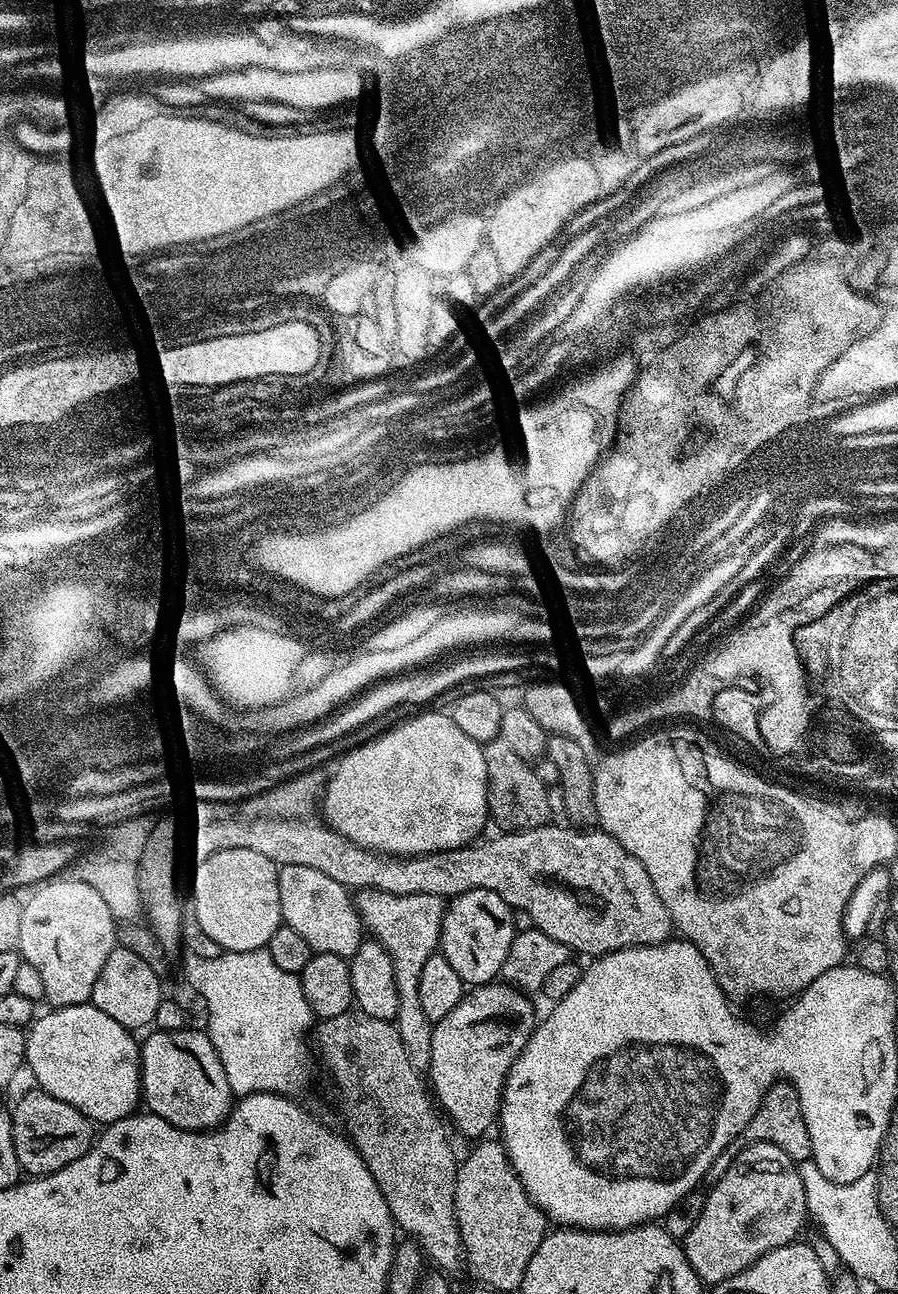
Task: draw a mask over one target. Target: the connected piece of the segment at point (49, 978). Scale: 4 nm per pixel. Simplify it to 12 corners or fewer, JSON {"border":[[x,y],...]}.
{"border":[[86,882],[22,903],[18,951],[52,1008],[91,1001],[118,920]]}

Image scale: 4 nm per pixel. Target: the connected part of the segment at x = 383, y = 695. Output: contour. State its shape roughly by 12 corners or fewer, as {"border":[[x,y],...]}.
{"border":[[484,654],[440,670],[394,676],[312,732],[322,745],[389,708],[439,699],[456,684],[528,664],[520,654]]}

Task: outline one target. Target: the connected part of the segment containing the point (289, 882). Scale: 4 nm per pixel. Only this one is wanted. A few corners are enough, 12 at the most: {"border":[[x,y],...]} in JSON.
{"border":[[313,867],[277,871],[281,921],[313,953],[364,943],[353,893]]}

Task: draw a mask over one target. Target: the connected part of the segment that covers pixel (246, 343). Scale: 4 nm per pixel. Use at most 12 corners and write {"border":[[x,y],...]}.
{"border":[[306,322],[155,353],[159,379],[215,389],[278,372],[315,373]]}

